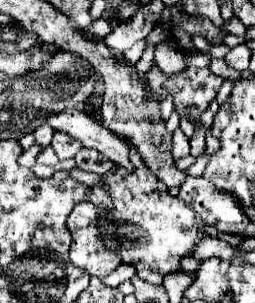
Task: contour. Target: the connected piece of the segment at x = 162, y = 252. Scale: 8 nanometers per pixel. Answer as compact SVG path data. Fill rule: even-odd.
M135 148L131 150L131 162L135 166L133 172L115 166L105 176L101 176L101 182L109 192L115 208L99 208L99 224L107 228L107 220L113 220L117 224L117 232L131 232L131 258L137 276L151 284L161 284L167 274L179 272L181 260L191 254L197 242L199 222L195 212L183 200L169 194L167 186L145 166L141 154Z

